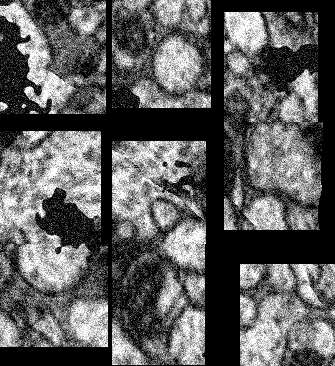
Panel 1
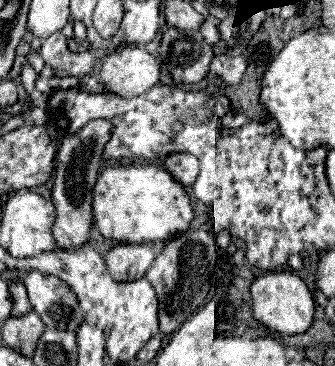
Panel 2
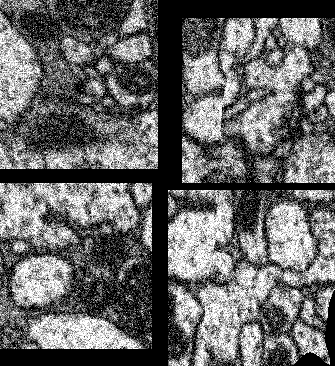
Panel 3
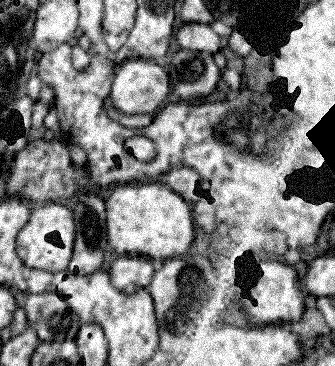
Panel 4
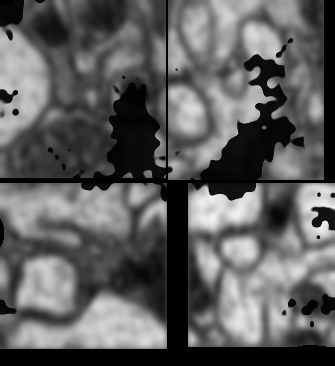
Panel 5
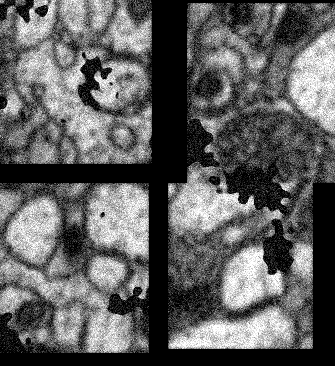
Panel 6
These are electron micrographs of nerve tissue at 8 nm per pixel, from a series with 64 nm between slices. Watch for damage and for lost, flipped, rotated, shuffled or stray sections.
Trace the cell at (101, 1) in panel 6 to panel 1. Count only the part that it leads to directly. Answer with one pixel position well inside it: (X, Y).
(195, 5)

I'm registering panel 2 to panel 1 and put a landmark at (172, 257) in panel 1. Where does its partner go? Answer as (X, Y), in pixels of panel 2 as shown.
(173, 228)

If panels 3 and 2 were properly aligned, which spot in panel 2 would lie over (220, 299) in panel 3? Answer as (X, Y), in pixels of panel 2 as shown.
(127, 300)

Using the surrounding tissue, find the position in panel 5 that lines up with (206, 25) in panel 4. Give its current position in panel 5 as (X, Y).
(120, 42)

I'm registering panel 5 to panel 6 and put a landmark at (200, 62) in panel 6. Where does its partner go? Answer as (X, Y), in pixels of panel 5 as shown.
(142, 67)

